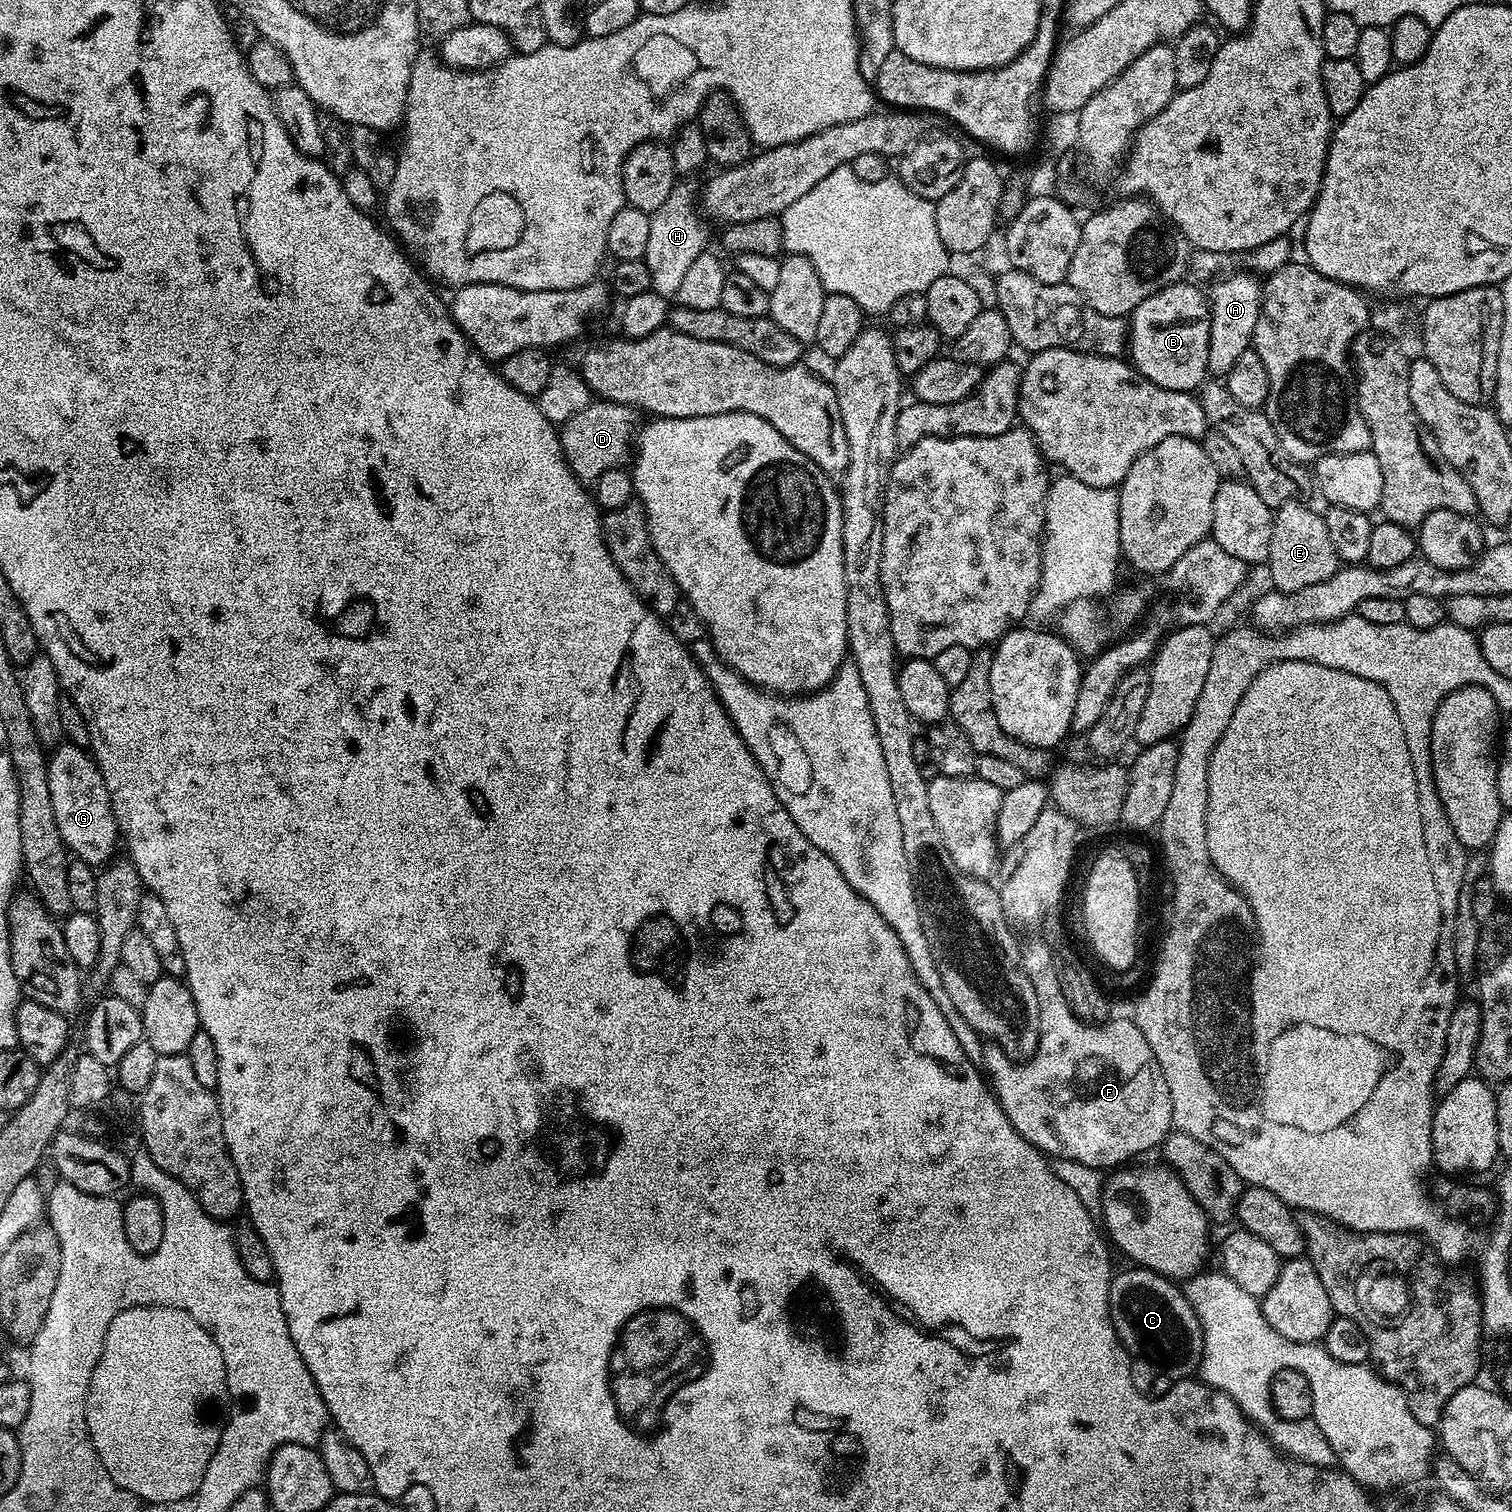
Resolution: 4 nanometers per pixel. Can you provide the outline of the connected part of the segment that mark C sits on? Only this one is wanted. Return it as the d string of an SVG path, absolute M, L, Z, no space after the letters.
M1128 1266L1125 1272L1113 1275L1108 1305L1114 1330L1125 1348L1137 1348L1146 1359L1153 1360L1166 1375L1172 1376L1173 1381L1187 1380L1199 1373L1204 1349L1202 1326L1177 1281L1148 1268Z

